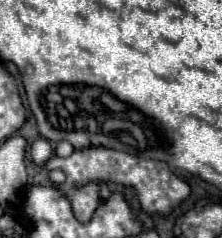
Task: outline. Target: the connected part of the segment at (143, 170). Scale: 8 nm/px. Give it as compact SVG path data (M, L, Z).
M84 148L74 150L68 158L52 156L46 162L46 168L60 168L66 174L66 182L60 184L60 188L66 192L66 196L72 200L74 214L80 222L88 222L92 212L98 206L98 180L114 180L124 186L132 186L138 190L140 204L150 214L168 214L176 204L180 204L190 194L190 186L182 182L178 176L170 172L170 168L164 164L164 168L148 158L138 158L126 152L108 150L108 148Z

